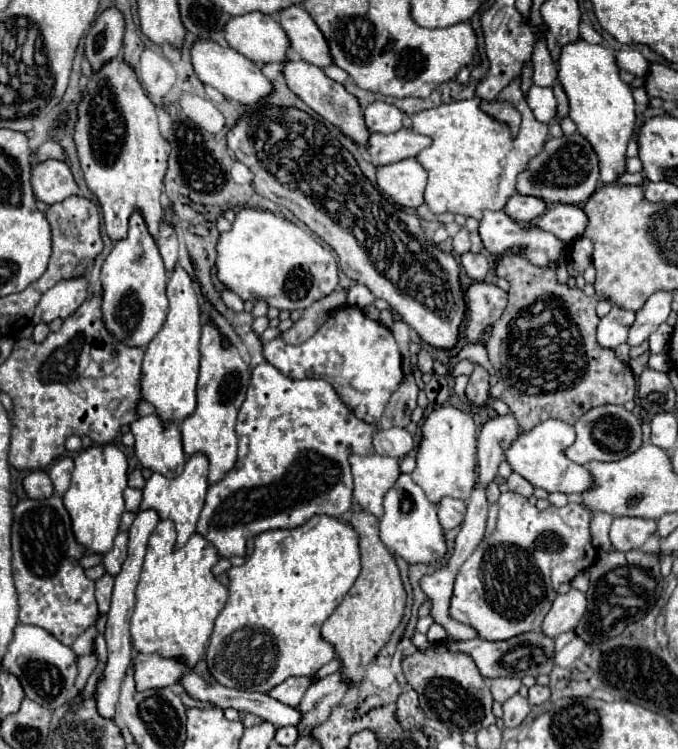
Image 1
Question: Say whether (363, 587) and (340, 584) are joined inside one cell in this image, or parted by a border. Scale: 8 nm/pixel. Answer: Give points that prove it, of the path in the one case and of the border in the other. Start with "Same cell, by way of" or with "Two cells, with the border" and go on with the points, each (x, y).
Two cells, with the border (336, 658), (334, 647), (321, 637), (321, 627), (341, 604), (343, 597), (349, 592), (362, 569), (357, 534), (345, 519)

